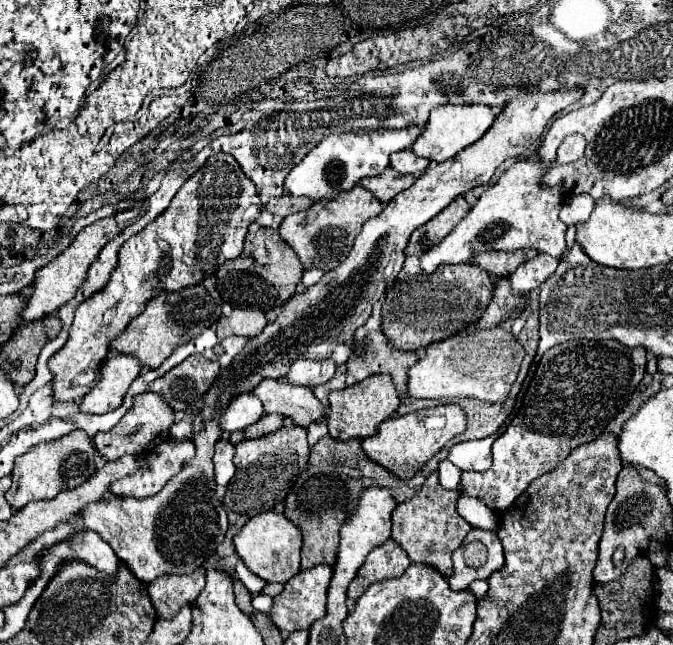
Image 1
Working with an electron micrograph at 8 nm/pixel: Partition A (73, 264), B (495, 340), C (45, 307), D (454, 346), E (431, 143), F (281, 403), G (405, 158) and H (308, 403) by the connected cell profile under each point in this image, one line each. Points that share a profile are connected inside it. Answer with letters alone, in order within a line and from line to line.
A C
B D
E
F H
G

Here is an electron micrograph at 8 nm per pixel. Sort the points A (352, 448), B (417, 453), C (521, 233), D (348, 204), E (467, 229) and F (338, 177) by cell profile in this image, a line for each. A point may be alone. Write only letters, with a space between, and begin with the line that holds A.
A
B
C E
D
F

